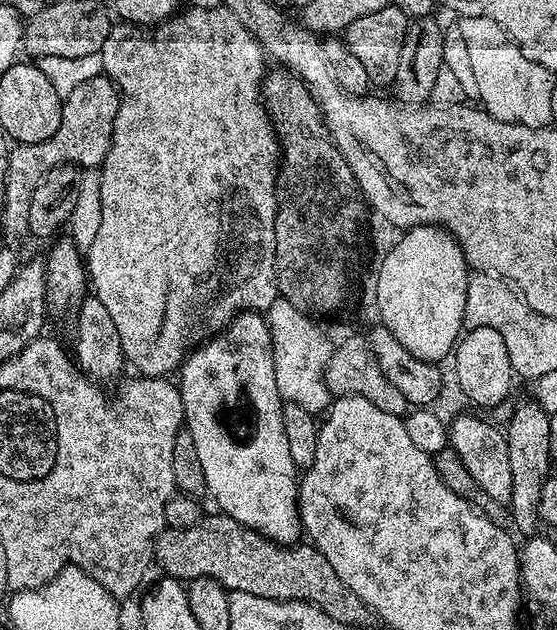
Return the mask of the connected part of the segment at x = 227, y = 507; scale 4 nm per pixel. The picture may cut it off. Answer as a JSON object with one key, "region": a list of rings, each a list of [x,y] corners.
{"region":[[[242,312],[220,332],[208,337],[186,355],[179,369],[179,387],[187,430],[195,438],[195,451],[207,478],[207,493],[226,516],[276,544],[296,544],[302,539],[301,515],[297,509],[299,469],[291,462],[287,434],[283,434],[283,401],[275,386],[273,343],[266,317],[260,312]]]}

